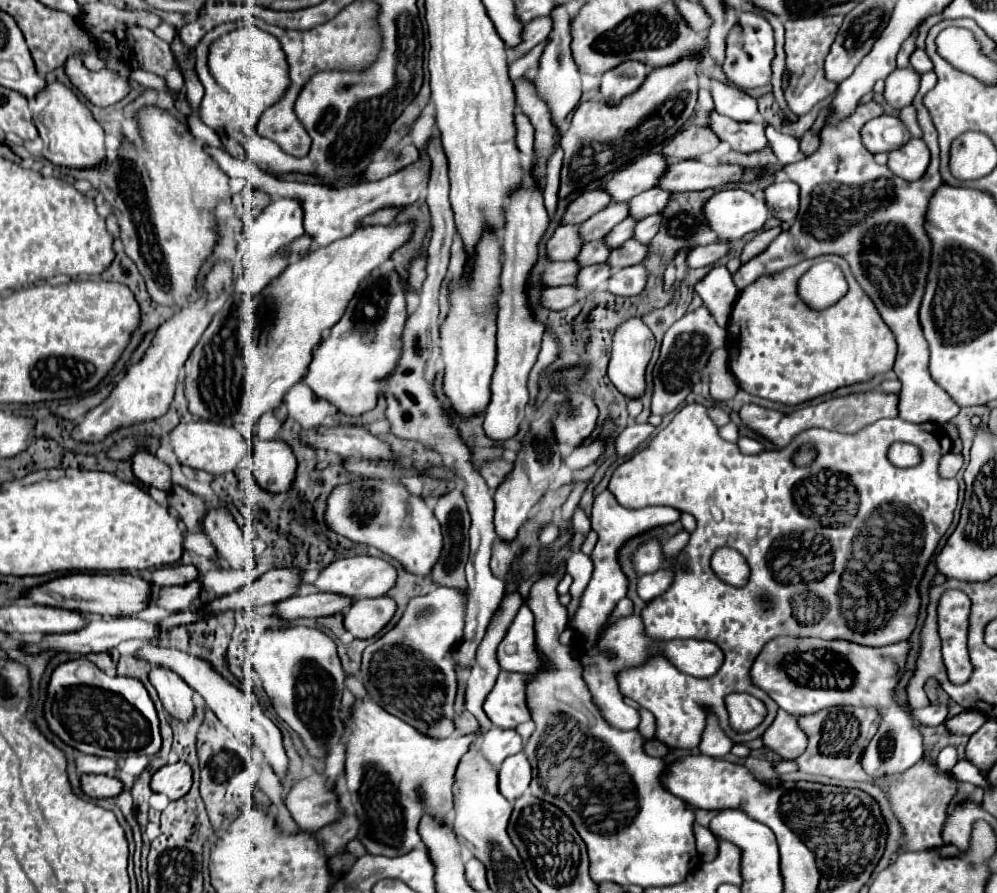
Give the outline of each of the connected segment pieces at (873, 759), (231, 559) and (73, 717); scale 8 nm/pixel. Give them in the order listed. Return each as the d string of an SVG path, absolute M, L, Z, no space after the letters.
M776 638L768 642L756 658L752 678L758 688L766 690L780 708L796 718L830 706L876 708L882 720L878 734L872 738L866 754L862 756L862 766L872 776L896 774L908 770L924 754L922 732L918 730L910 708L896 698L896 686L906 672L910 648L910 642L866 648L846 640L828 642L818 638Z
M216 508L208 510L204 518L204 530L216 548L218 556L226 562L232 570L244 568L244 548L242 548L242 530L228 514L228 510Z
M86 658L64 662L52 672L44 716L50 730L82 754L120 760L130 750L154 756L162 746L158 714L142 682L124 676L112 678Z

